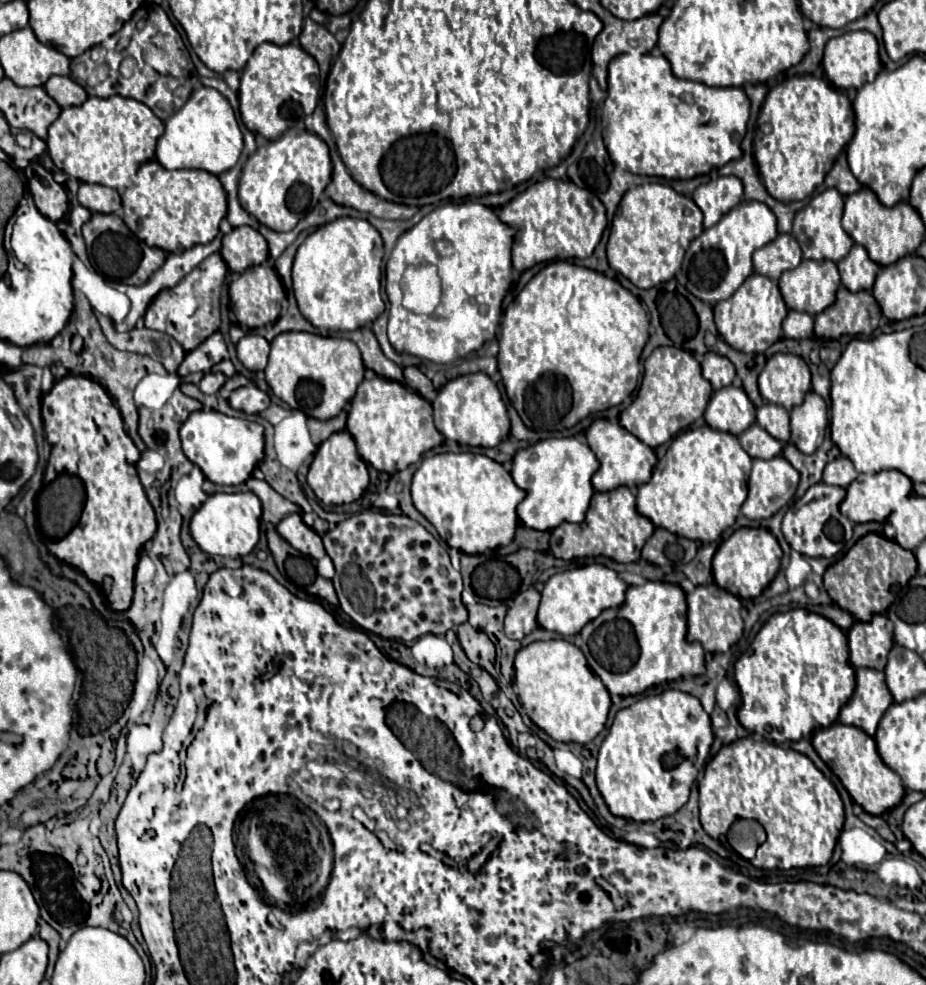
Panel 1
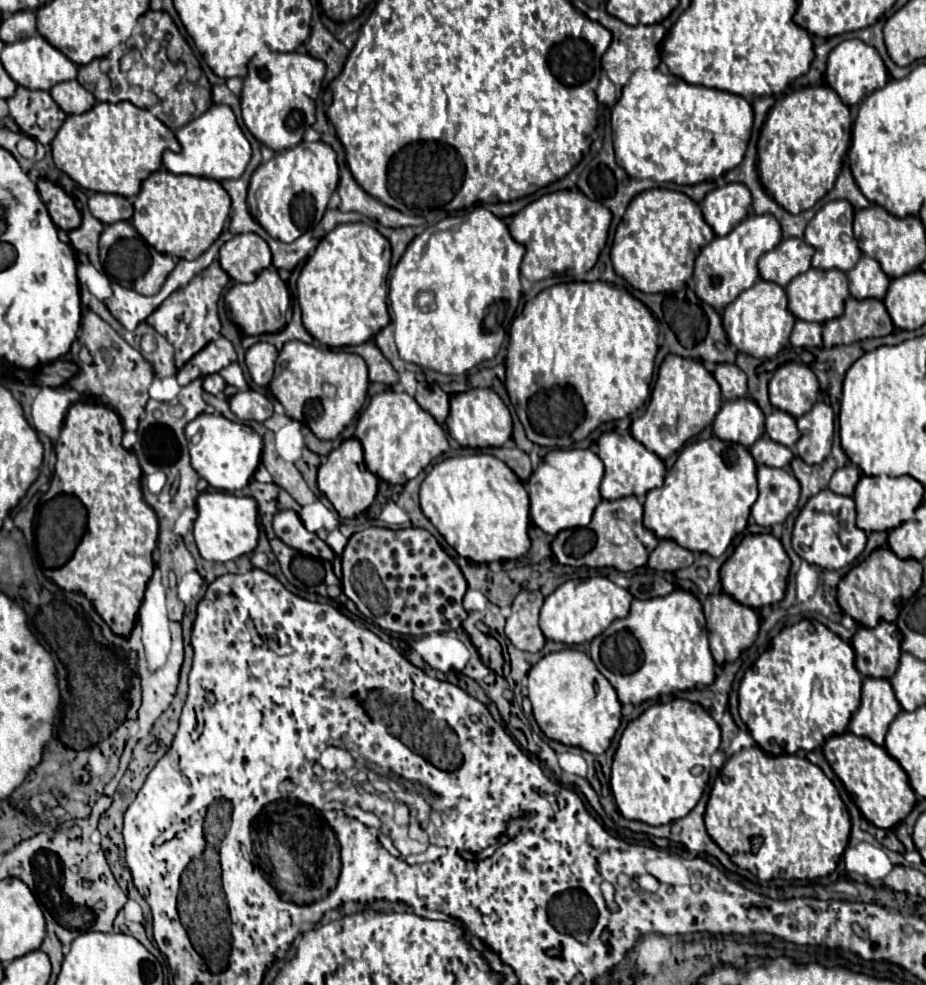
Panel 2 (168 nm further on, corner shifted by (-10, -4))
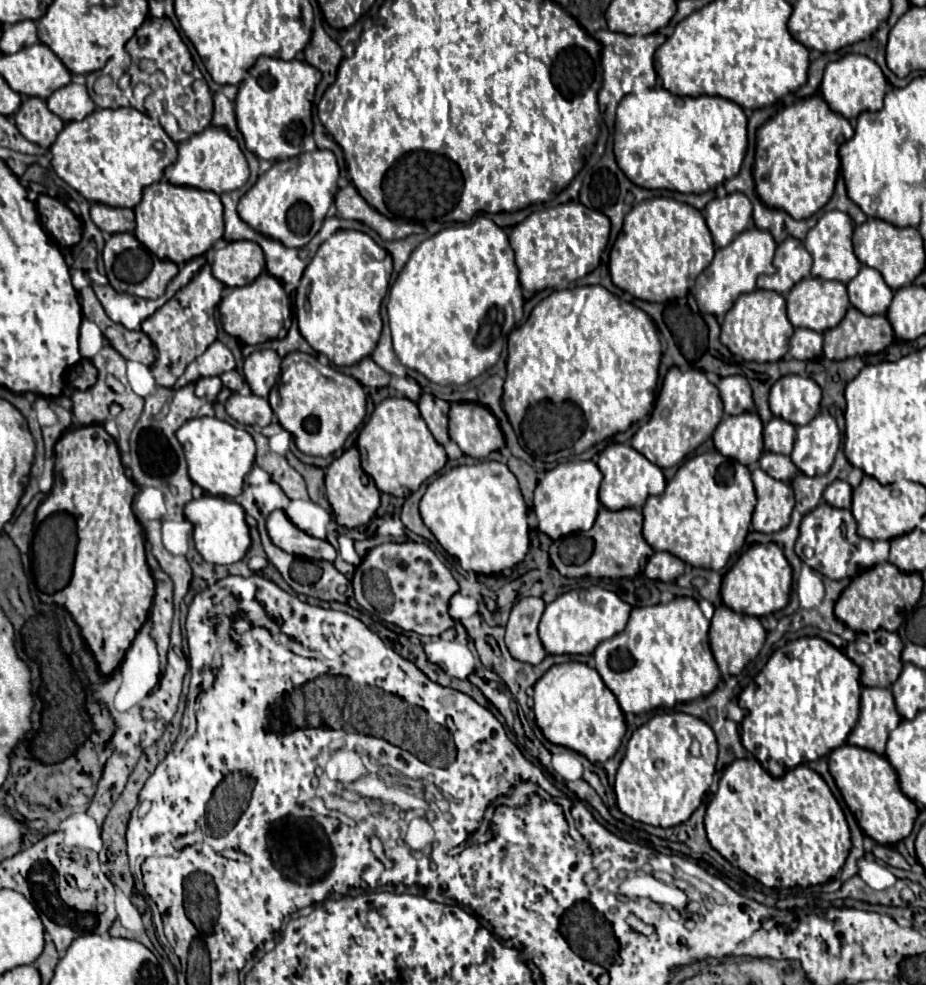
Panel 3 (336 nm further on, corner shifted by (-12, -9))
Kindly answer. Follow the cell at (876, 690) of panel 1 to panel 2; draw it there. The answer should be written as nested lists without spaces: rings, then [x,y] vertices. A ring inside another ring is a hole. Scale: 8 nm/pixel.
[[[866,677],[862,681],[862,703],[852,715],[848,729],[854,735],[868,737],[876,745],[884,745],[888,725],[900,713],[900,703],[888,679]]]

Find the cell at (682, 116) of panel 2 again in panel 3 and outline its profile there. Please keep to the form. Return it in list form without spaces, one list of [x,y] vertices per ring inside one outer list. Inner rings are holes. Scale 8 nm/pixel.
[[[644,88],[644,90],[636,90],[636,92],[624,96],[622,102],[618,104],[616,128],[614,128],[614,156],[616,156],[616,162],[618,162],[620,170],[624,170],[628,180],[634,182],[636,186],[642,186],[642,188],[648,188],[648,190],[672,190],[672,192],[676,190],[676,192],[682,192],[682,194],[702,194],[702,192],[712,190],[714,186],[726,182],[728,178],[734,178],[740,170],[744,154],[746,154],[746,114],[738,104],[734,104],[726,98],[718,98],[718,96],[690,98],[690,96],[670,94],[664,88]]]

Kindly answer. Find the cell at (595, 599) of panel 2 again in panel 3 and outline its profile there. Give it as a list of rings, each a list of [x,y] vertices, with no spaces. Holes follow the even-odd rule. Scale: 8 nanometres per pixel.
[[[600,586],[576,588],[550,602],[540,620],[540,640],[548,654],[592,654],[594,648],[626,628],[630,606]]]

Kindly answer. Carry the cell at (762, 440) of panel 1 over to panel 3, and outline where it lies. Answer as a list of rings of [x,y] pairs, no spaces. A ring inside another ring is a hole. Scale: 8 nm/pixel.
[[[764,452],[762,458],[760,458],[760,468],[770,474],[772,478],[776,480],[782,480],[782,482],[790,482],[794,476],[796,476],[796,466],[794,462],[790,460],[790,456],[784,456],[784,454],[772,454],[772,452]]]

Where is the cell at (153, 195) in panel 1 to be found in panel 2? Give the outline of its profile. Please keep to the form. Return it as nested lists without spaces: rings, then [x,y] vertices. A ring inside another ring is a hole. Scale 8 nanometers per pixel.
[[[158,169],[142,183],[142,189],[136,195],[132,225],[154,249],[158,249],[158,253],[176,259],[196,259],[224,231],[230,217],[230,203],[230,195],[214,179],[174,175],[166,169]]]

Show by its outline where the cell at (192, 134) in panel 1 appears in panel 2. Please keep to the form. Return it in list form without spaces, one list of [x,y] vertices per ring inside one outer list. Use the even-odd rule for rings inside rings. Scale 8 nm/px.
[[[214,103],[208,111],[204,111],[200,117],[192,119],[184,127],[176,131],[176,139],[182,145],[180,153],[166,151],[164,153],[164,167],[170,173],[184,173],[184,175],[196,175],[196,177],[208,177],[216,181],[224,179],[238,179],[248,161],[250,161],[250,143],[240,129],[234,111],[228,105]]]

